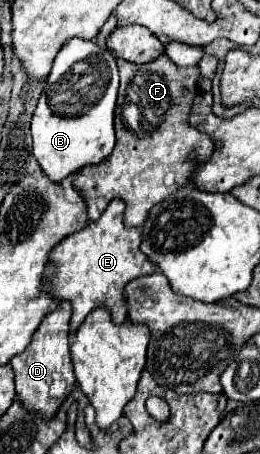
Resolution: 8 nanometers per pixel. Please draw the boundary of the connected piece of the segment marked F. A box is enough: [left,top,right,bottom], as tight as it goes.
[73,55,213,227]

